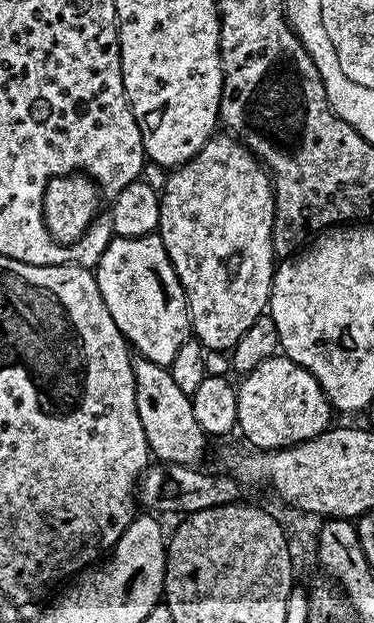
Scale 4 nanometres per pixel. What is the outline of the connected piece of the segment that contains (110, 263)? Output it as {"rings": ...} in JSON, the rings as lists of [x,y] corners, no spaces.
{"rings":[[[110,238],[104,255],[98,260],[96,276],[100,295],[116,319],[116,327],[141,356],[152,363],[169,366],[176,359],[176,351],[191,336],[190,310],[186,308],[186,293],[168,259],[162,238]]]}

